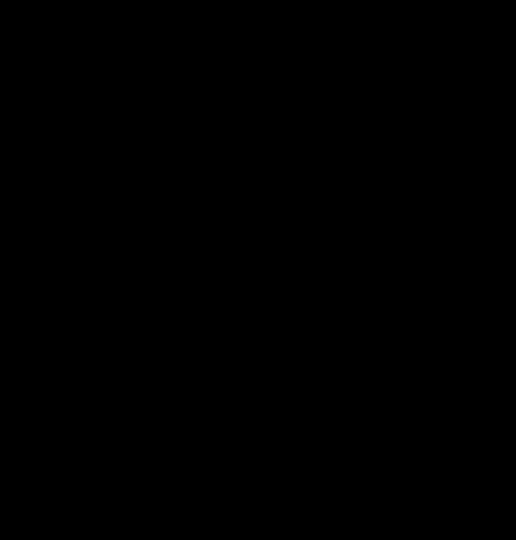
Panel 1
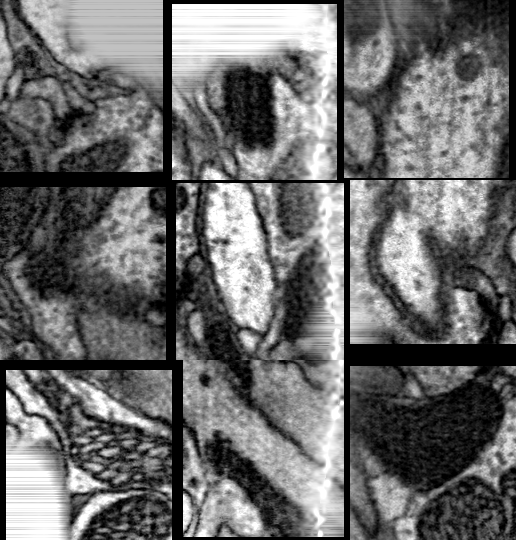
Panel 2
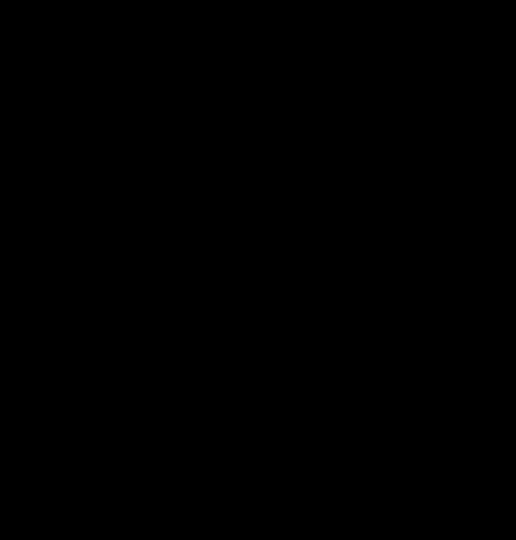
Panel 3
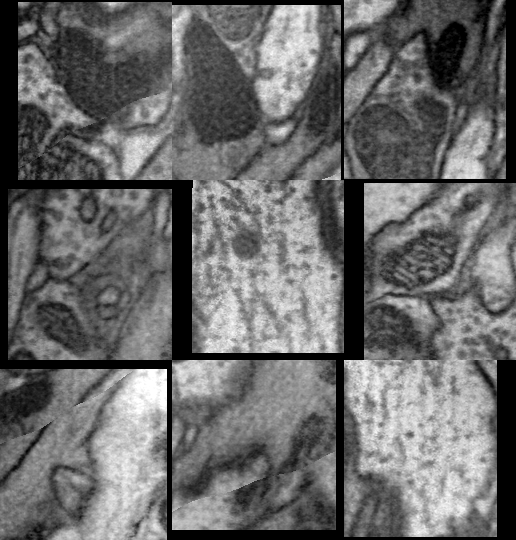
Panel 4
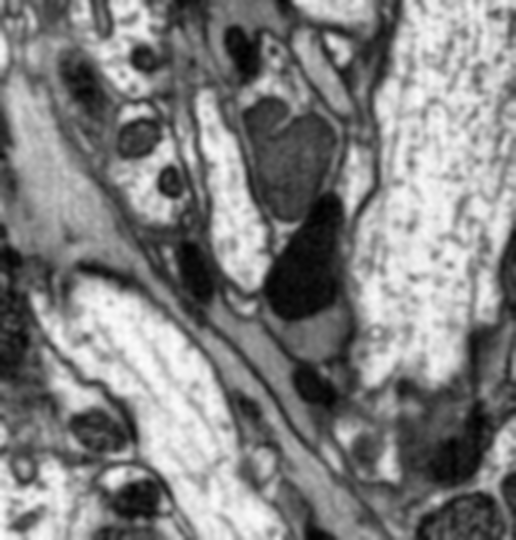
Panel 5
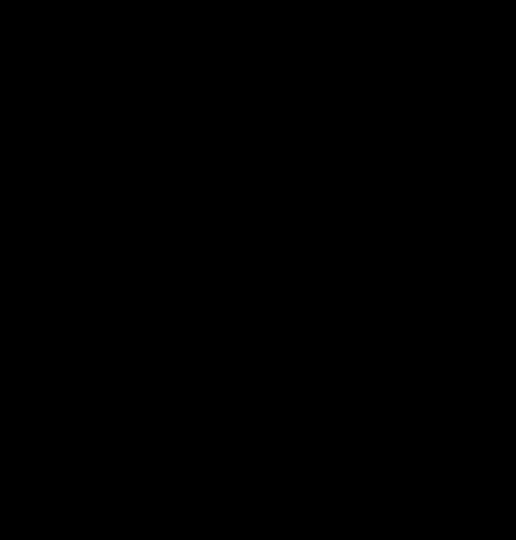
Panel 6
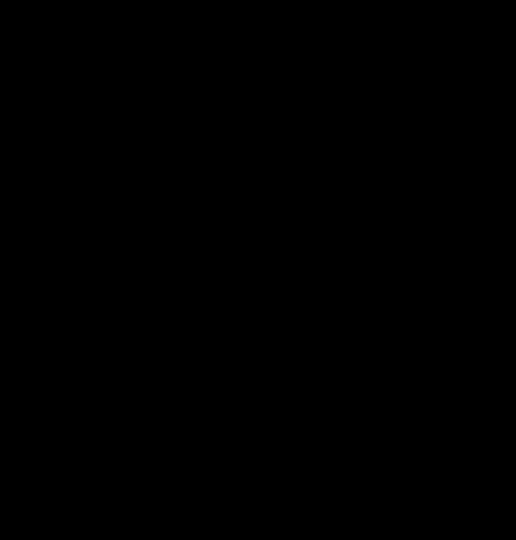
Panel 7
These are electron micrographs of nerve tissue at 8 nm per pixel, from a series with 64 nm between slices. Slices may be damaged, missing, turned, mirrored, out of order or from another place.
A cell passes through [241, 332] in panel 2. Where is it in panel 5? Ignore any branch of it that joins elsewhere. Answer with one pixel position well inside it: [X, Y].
[248, 307]

